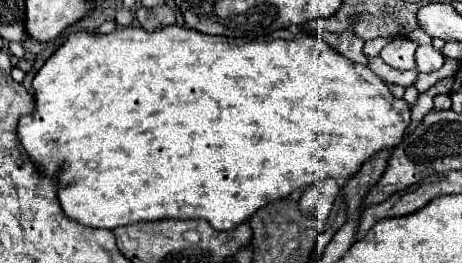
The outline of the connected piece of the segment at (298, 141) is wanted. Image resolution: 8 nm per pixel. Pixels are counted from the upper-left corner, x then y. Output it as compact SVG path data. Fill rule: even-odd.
M133 25L131 27L117 27L113 33L107 33L107 35L89 33L89 31L75 31L45 61L45 65L37 71L37 75L33 77L33 91L35 91L35 95L33 95L35 97L35 109L33 109L33 113L23 115L19 119L19 125L17 125L17 135L19 135L21 145L25 147L27 155L31 157L33 165L37 167L37 171L43 177L49 177L49 179L57 181L57 197L59 197L59 203L61 203L61 209L65 211L65 215L69 219L75 219L75 221L83 223L83 225L103 227L103 229L113 229L113 227L119 227L119 225L131 225L131 223L143 223L143 221L159 221L159 219L205 219L215 229L233 229L239 223L243 223L245 219L249 219L265 203L271 203L273 199L285 197L285 195L297 191L299 187L311 185L311 183L315 183L319 179L325 179L325 177L349 179L351 175L355 175L359 171L359 167L363 165L363 161L367 161L371 155L379 153L385 147L397 145L403 139L403 133L405 133L405 129L407 129L407 125L411 121L411 109L409 109L409 105L403 99L393 97L393 93L389 91L389 87L369 67L359 65L359 63L349 63L349 59L345 61L345 57L337 55L337 51L333 51L323 39L319 39L317 35L305 35L305 33L289 33L287 39L283 39L283 37L255 37L255 39L249 39L249 37L241 37L239 39L237 37L237 39L229 39L229 37L209 37L209 35L197 33L197 31L189 29L189 27L179 27L179 25L167 25L165 29L157 29L153 33L145 31L143 27L133 27Z

